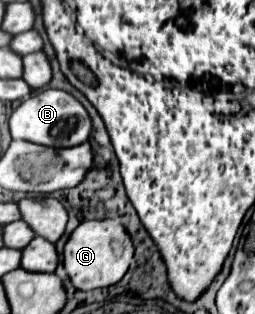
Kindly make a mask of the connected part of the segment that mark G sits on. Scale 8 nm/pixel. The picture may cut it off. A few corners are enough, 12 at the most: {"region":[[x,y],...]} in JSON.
{"region":[[116,220],[80,224],[64,244],[74,290],[116,284],[134,246]]}

